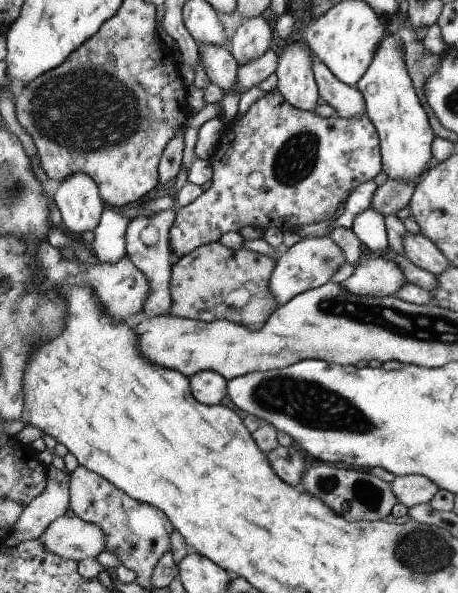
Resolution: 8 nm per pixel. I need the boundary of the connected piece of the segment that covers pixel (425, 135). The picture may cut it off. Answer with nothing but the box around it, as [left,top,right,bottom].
[357,33,437,182]

